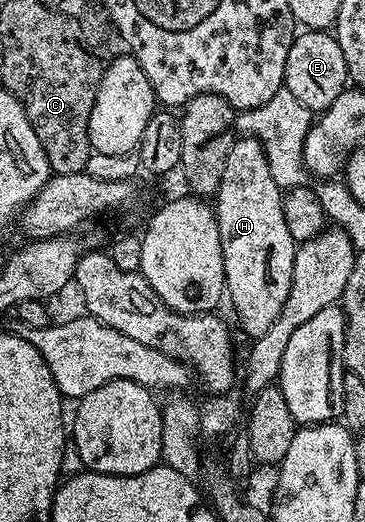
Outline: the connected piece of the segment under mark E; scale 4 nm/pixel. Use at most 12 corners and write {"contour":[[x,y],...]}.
{"contour":[[326,30],[295,35],[284,86],[313,114],[348,87],[344,50]]}

